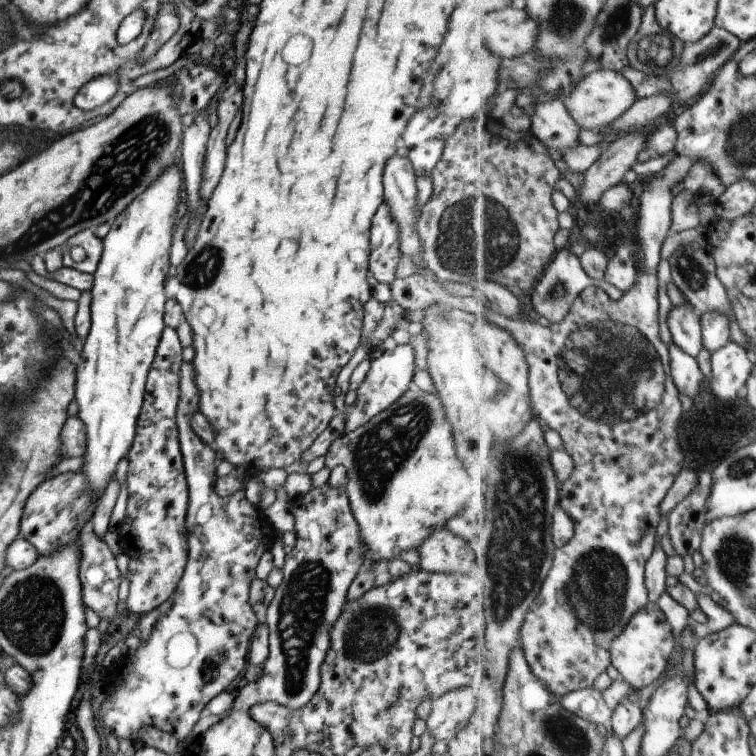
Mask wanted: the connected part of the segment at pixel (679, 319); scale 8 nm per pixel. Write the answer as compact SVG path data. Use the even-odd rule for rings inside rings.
M692 302L673 306L668 314L667 323L677 345L698 358L705 347L703 316L696 312Z

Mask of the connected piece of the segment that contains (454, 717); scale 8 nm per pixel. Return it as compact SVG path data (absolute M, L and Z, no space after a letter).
M473 685L451 690L432 700L432 710L425 721L434 742L452 740L469 722L476 711Z

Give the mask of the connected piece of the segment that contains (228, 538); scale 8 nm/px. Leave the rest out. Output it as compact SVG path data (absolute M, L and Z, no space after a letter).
M183 361L180 368L180 398L176 410L180 450L182 453L185 477L189 490L188 514L186 515L186 533L188 534L188 562L184 574L180 577L178 588L172 594L172 606L168 614L157 620L150 638L140 643L138 650L124 658L119 658L101 678L102 688L106 692L104 702L96 714L98 722L106 736L114 734L120 740L131 740L137 746L138 732L156 726L162 732L172 734L176 740L188 738L194 724L206 713L205 706L218 694L234 682L241 680L247 667L249 644L256 628L256 614L250 606L251 582L256 577L256 566L267 550L270 551L276 541L276 531L268 523L263 510L253 505L243 490L232 496L220 498L214 490L216 482L217 453L202 442L192 430L192 414L200 412L200 390L194 382L194 364Z

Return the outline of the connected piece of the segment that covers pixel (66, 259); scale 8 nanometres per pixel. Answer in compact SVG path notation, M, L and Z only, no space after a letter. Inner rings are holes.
M84 229L70 237L67 242L68 247L62 252L63 266L75 268L80 272L94 274L101 259L103 250L103 240L94 235L92 229ZM78 245L85 252L85 258L81 262L76 262L70 255L70 246Z

